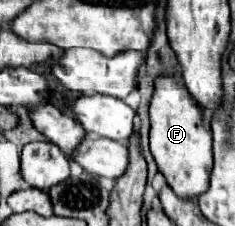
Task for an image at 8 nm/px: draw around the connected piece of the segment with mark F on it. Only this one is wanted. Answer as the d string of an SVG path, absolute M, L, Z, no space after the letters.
M158 78L156 90L150 102L150 150L158 172L164 174L168 186L178 198L196 200L210 186L212 170L212 132L204 122L200 106L184 90L178 78Z

